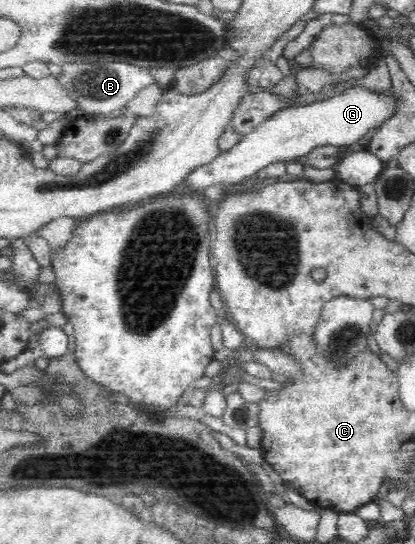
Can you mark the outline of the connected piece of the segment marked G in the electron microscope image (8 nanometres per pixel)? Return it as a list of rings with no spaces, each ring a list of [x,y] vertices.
[[[365,87],[343,90],[322,101],[310,105],[299,105],[299,110],[283,110],[279,118],[262,122],[255,134],[247,134],[227,152],[221,152],[215,160],[199,166],[178,188],[205,190],[208,186],[241,183],[274,162],[293,162],[309,154],[315,147],[333,145],[336,147],[355,144],[369,130],[381,126],[394,113],[394,94],[375,93]]]

